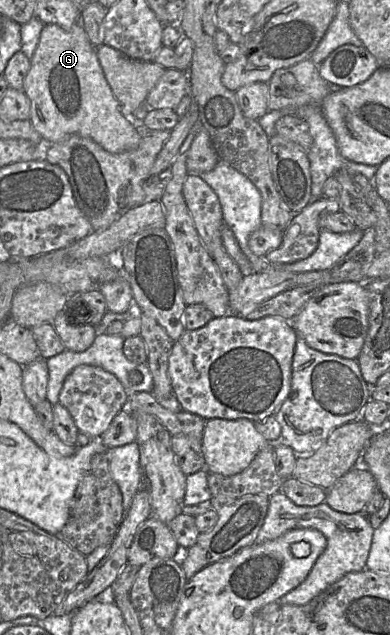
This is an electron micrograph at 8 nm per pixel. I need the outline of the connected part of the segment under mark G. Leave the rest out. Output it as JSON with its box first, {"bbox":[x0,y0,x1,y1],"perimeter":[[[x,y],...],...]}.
{"bbox":[22,22,142,154],"perimeter":[[[81,22],[65,30],[56,24],[44,24],[36,50],[30,60],[30,69],[22,91],[30,101],[30,121],[34,129],[47,144],[62,141],[70,135],[89,138],[106,151],[117,154],[137,148],[142,130],[138,124],[124,114],[120,102],[115,98],[97,57],[97,47],[89,40]]]}

